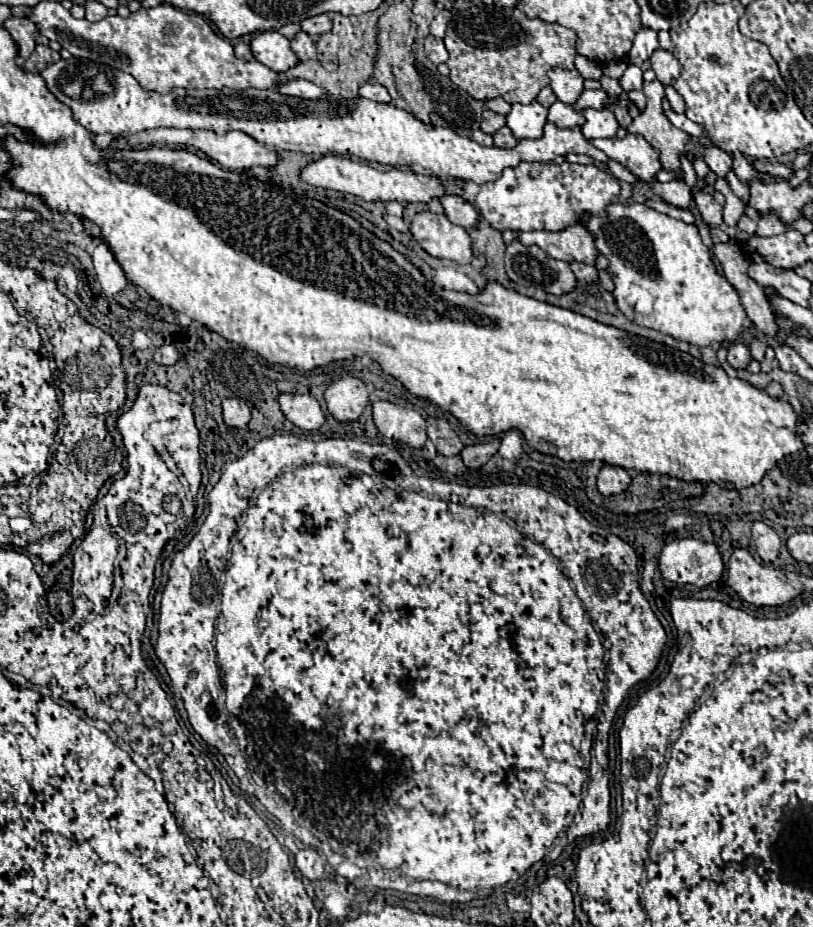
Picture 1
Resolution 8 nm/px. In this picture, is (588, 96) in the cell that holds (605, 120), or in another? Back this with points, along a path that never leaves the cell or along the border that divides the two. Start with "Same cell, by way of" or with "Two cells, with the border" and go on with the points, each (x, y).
Two cells, with the border (582, 111), (586, 110), (587, 108), (594, 108), (600, 110), (601, 108), (611, 106)

